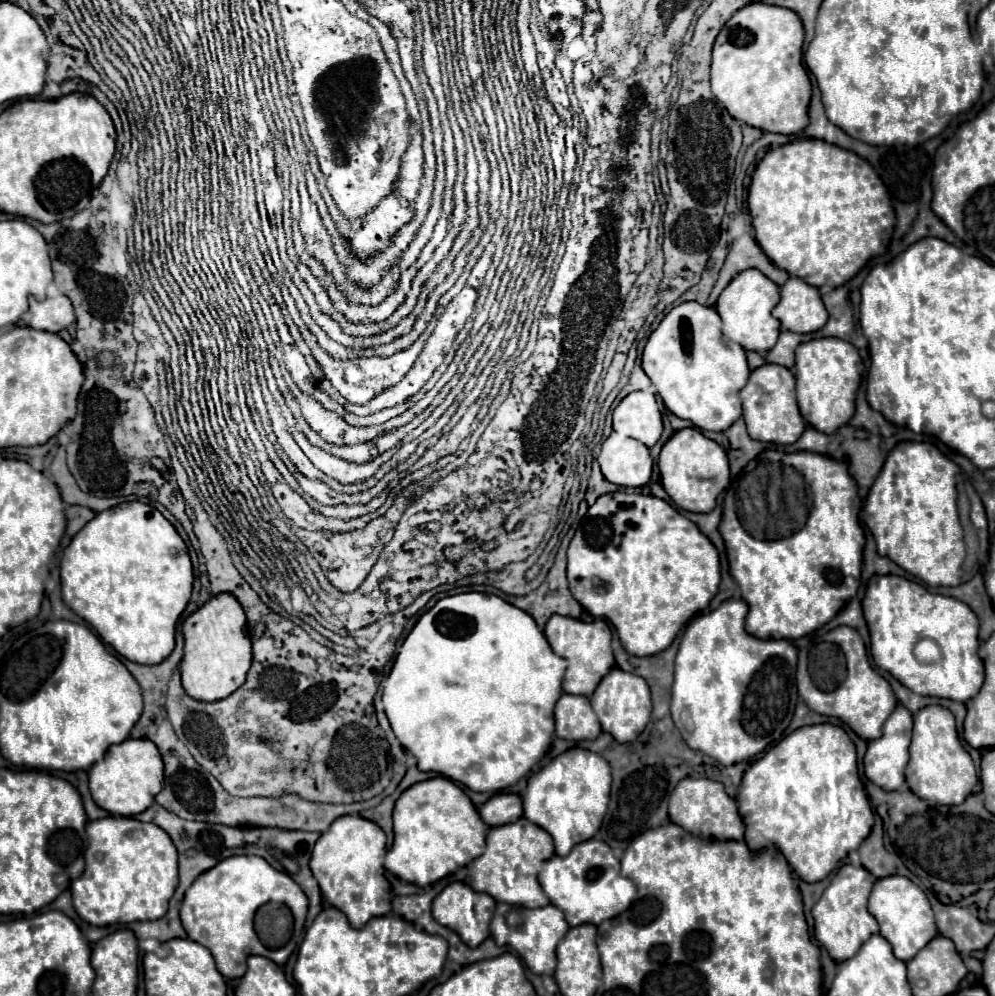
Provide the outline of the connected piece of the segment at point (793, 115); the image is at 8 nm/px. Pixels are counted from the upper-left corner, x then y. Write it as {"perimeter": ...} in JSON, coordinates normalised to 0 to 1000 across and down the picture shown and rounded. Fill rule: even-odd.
{"perimeter":[[[755,2],[741,10],[717,44],[715,92],[731,112],[767,133],[801,135],[811,127],[815,80],[805,64],[807,24],[791,8]]]}

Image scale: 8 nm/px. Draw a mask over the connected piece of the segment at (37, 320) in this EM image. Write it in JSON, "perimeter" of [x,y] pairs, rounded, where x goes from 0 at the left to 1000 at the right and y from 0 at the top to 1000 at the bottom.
{"perimeter":[[[57,295],[45,301],[31,299],[27,321],[29,327],[35,331],[59,333],[63,329],[69,329],[75,323],[75,315],[73,315],[71,301],[63,295]]]}

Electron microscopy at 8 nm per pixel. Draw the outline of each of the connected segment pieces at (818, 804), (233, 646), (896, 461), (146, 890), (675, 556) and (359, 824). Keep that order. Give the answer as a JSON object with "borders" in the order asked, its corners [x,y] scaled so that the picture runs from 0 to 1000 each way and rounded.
{"borders":[[[[837,727],[805,729],[789,739],[781,749],[771,753],[769,759],[755,765],[743,789],[741,809],[751,829],[751,849],[757,855],[765,855],[775,847],[781,849],[809,886],[827,884],[855,853],[861,853],[875,835],[879,823],[873,801],[861,777],[859,747],[845,729]]],[[[218,596],[198,614],[194,614],[184,624],[184,639],[186,659],[180,673],[184,681],[184,691],[192,701],[216,705],[228,701],[246,685],[246,679],[254,665],[252,641],[244,608],[240,608],[240,602],[234,596]]],[[[904,444],[891,458],[885,476],[873,492],[869,502],[865,522],[875,532],[881,552],[885,558],[893,558],[897,564],[908,568],[914,576],[922,578],[934,588],[962,588],[968,580],[968,530],[962,518],[962,490],[960,476],[964,468],[956,464],[946,452],[936,444]]],[[[108,819],[87,827],[89,849],[85,853],[85,876],[71,886],[73,910],[81,924],[108,930],[134,924],[160,924],[170,914],[170,904],[180,888],[178,853],[172,841],[148,825],[136,821]]],[[[616,494],[606,496],[592,510],[590,516],[608,520],[614,526],[616,538],[612,546],[598,546],[598,542],[576,540],[570,552],[570,582],[578,602],[590,610],[596,618],[614,622],[620,631],[626,651],[636,659],[654,659],[672,651],[680,635],[705,612],[709,612],[715,600],[721,596],[725,574],[723,556],[717,544],[703,532],[698,524],[682,516],[674,506],[660,498],[648,498],[640,494]]],[[[347,817],[337,821],[329,835],[319,843],[313,857],[313,876],[321,886],[325,902],[343,914],[353,930],[365,932],[369,924],[377,920],[389,920],[393,916],[393,890],[387,882],[387,835],[373,823],[359,817]]]]}

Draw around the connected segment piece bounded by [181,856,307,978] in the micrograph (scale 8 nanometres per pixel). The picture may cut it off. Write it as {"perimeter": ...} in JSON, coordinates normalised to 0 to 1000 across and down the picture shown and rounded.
{"perimeter":[[[236,859],[236,861],[228,861],[228,865],[220,865],[220,869],[214,869],[212,873],[208,873],[208,878],[202,878],[192,892],[188,894],[186,902],[184,902],[184,910],[182,910],[182,926],[184,932],[188,936],[188,940],[196,946],[204,946],[204,950],[208,950],[212,954],[212,958],[216,960],[216,964],[220,964],[220,976],[226,982],[242,982],[246,978],[246,964],[252,958],[260,958],[266,960],[270,964],[274,964],[276,968],[284,970],[290,962],[290,958],[294,956],[294,948],[290,948],[290,952],[280,952],[280,954],[268,954],[254,932],[254,920],[258,916],[258,912],[262,908],[268,908],[270,904],[274,906],[284,906],[292,912],[292,916],[309,916],[309,900],[305,898],[305,894],[301,892],[298,886],[294,886],[288,878],[276,873],[266,861],[260,859]]]}

